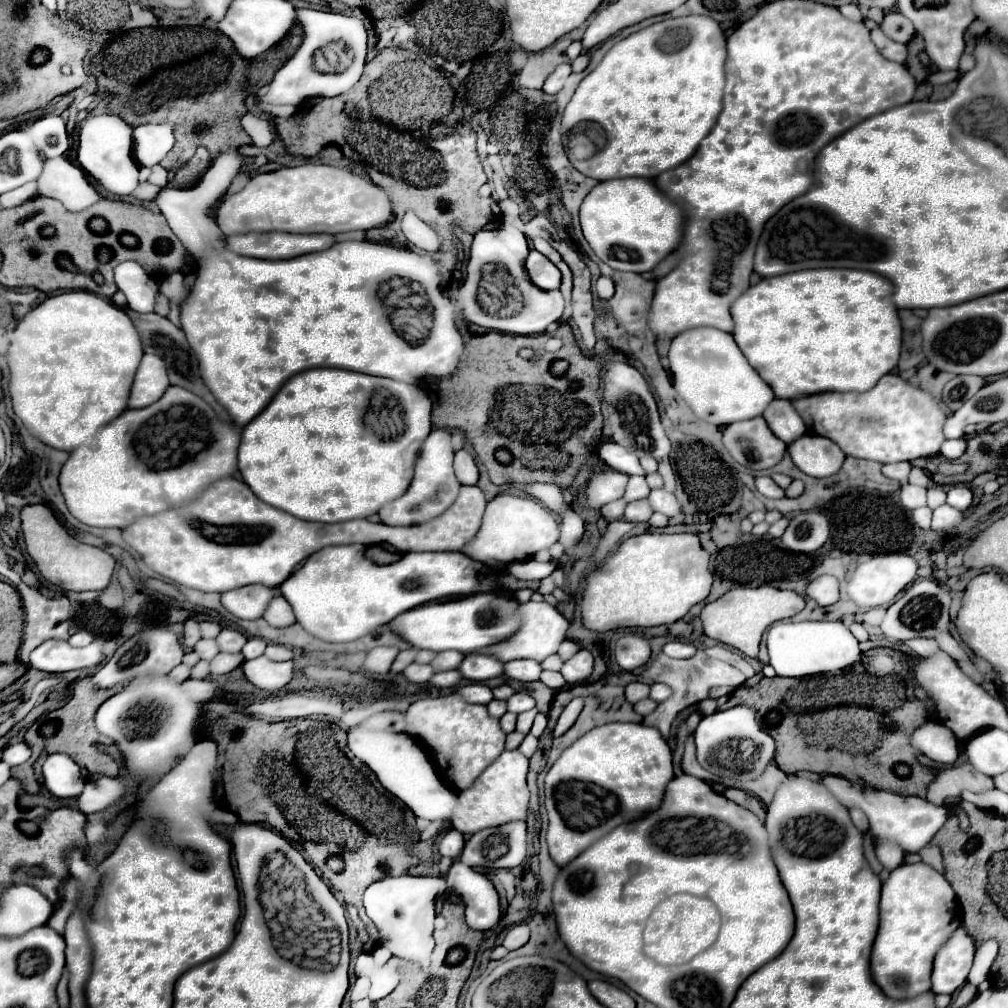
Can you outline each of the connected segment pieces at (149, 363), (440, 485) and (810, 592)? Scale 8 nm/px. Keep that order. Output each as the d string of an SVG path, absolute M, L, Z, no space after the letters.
M145 354L135 372L127 406L129 408L149 406L151 402L155 402L155 398L161 398L167 386L169 386L169 378L163 360L155 354Z
M437 428L427 436L427 440L421 446L417 466L415 466L415 476L413 476L409 490L401 498L391 502L389 506L381 508L381 512L379 512L381 522L387 526L411 526L411 524L427 522L427 520L439 516L443 510L447 510L447 506L451 506L451 502L457 498L459 488L461 486L453 474L451 434L447 430Z
M819 576L809 582L805 594L819 606L831 606L839 600L839 580L835 576Z

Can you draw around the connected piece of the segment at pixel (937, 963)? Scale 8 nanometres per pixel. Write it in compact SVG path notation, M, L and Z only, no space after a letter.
M959 926L939 948L933 960L931 990L935 994L953 994L965 980L973 964L973 938Z

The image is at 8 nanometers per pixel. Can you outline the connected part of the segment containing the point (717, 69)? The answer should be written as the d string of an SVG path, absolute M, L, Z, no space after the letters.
M703 16L665 20L617 42L605 54L601 64L581 80L573 98L565 106L565 114L561 122L561 132L567 134L581 120L595 120L607 132L607 146L601 152L597 152L593 158L571 160L571 164L581 174L603 182L603 180L633 178L633 176L653 180L661 172L687 162L695 154L699 142L711 132L721 112L723 90L725 90L725 70L723 70L725 58L727 58L727 50L725 50L723 30L715 20Z

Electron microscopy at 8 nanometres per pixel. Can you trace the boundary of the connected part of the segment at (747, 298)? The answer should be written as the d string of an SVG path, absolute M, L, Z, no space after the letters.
M819 268L819 270L801 270L801 272L791 272L783 276L771 276L763 278L759 284L749 286L747 292L743 292L733 304L731 304L731 316L735 322L733 328L733 338L749 364L759 372L759 376L773 388L775 398L787 398L793 400L797 396L811 396L819 392L867 392L875 382L883 376L889 374L899 360L901 352L901 322L897 316L897 308L891 302L891 282L879 274L871 274L865 270L835 270L835 268Z

